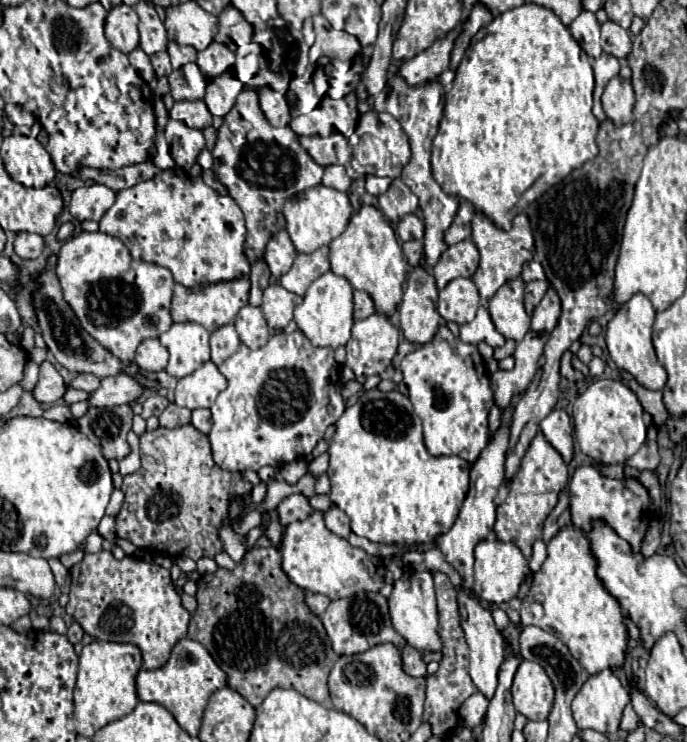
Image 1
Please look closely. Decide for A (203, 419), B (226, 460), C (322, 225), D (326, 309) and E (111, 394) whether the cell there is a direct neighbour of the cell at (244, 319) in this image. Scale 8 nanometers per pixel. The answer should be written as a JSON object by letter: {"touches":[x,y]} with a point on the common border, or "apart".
{"A":"apart","B":{"touches":[255,348]},"C":"apart","D":"apart","E":"apart"}

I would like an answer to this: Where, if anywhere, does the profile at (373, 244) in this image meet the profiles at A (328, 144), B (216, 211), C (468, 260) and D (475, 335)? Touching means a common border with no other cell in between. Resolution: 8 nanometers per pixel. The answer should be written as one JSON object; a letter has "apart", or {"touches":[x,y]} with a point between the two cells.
{"A":"apart","B":"apart","C":"apart","D":"apart"}

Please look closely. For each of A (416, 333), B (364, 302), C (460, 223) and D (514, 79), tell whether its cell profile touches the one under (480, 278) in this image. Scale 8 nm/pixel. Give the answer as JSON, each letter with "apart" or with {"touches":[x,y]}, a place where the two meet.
{"A":"apart","B":"apart","C":{"touches":[470,224]},"D":{"touches":[495,224]}}

